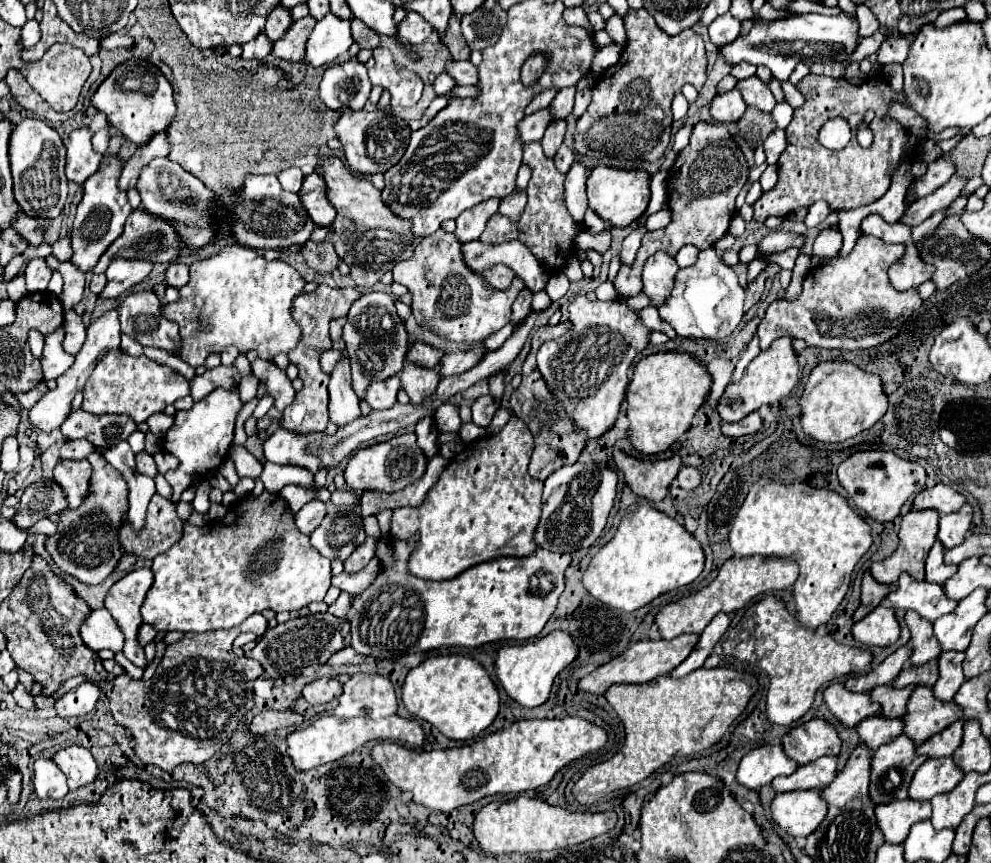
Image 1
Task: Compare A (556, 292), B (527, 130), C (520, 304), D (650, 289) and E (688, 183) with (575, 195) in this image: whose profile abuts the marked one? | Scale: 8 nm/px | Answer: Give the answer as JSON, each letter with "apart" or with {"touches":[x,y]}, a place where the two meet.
{"A":"apart","B":"apart","C":"apart","D":"apart","E":"apart"}

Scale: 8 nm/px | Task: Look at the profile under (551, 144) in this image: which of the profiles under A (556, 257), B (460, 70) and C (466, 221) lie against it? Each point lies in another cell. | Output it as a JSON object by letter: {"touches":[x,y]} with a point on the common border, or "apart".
{"A":{"touches":[544,152]},"B":"apart","C":"apart"}

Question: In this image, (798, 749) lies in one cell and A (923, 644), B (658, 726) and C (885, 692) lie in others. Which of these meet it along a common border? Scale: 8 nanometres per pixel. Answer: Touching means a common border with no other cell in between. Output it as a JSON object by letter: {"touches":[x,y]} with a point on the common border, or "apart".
{"A":"apart","B":"apart","C":"apart"}

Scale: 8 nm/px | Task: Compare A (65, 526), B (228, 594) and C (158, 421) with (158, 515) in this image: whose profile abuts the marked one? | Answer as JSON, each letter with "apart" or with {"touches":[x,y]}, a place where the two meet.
{"A":{"touches":[117,535]},"B":{"touches":[172,544]},"C":"apart"}

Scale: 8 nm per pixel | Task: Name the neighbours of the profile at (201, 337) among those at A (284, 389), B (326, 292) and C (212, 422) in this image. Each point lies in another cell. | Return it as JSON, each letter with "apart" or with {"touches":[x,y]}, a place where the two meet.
{"A":{"touches":[265,360]},"B":{"touches":[295,322]},"C":"apart"}

